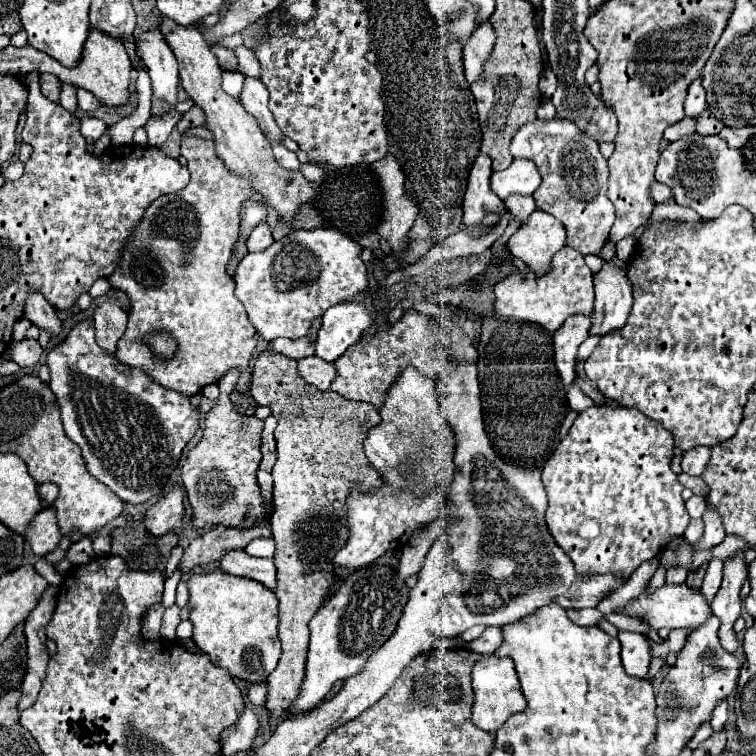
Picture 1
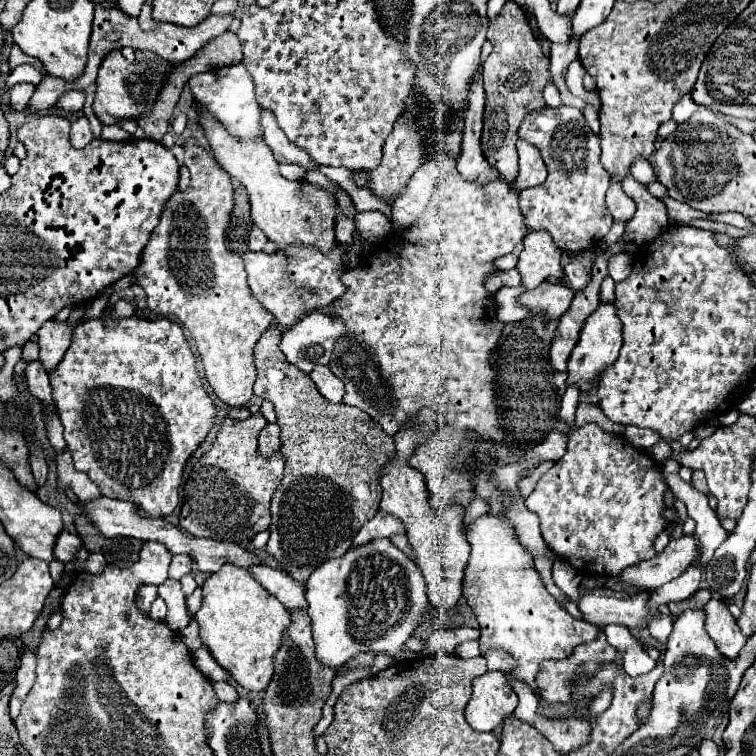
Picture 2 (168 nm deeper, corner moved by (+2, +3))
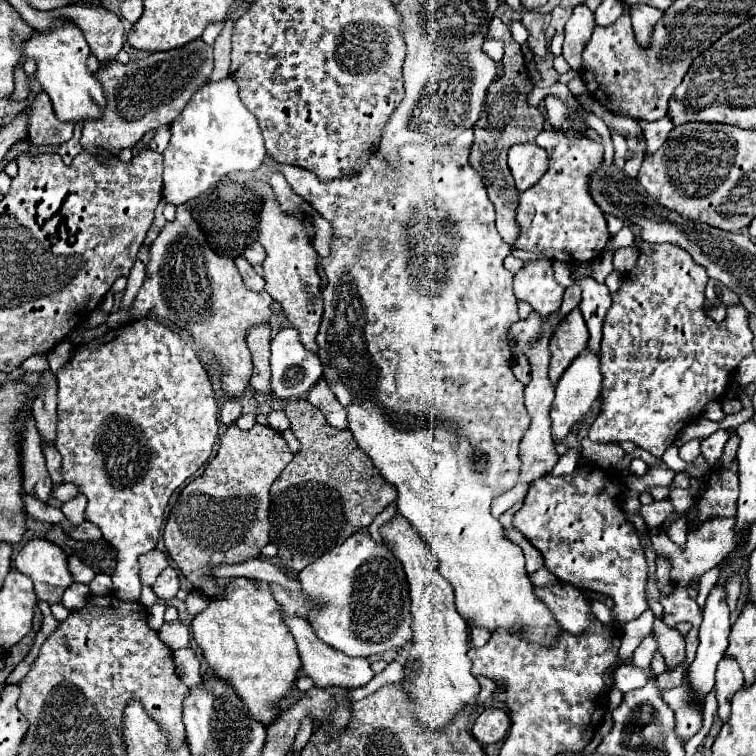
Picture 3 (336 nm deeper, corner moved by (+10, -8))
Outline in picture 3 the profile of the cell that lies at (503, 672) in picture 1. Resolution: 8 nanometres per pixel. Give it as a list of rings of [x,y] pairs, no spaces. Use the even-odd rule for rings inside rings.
[[[485,707],[481,715],[475,719],[471,729],[473,737],[481,745],[491,745],[501,741],[507,731],[509,731],[509,717],[503,709],[497,709],[497,707]]]

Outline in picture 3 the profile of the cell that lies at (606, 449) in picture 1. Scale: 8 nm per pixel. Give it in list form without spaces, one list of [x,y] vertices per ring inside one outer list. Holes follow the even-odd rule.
[[[577,465],[569,475],[543,475],[533,481],[525,497],[523,507],[513,515],[513,525],[537,547],[545,557],[545,567],[565,583],[571,583],[579,589],[595,591],[609,595],[615,601],[615,617],[619,623],[637,619],[649,605],[645,599],[647,583],[647,559],[639,537],[635,535],[633,523],[625,517],[621,505],[621,485],[625,479],[617,471],[605,471],[595,465]]]

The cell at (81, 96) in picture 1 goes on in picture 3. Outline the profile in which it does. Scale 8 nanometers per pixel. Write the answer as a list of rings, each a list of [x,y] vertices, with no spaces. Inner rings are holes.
[[[39,93],[33,101],[33,113],[29,121],[29,141],[31,143],[47,143],[59,145],[71,139],[73,123],[61,123],[57,115],[53,115],[51,99],[45,93]]]

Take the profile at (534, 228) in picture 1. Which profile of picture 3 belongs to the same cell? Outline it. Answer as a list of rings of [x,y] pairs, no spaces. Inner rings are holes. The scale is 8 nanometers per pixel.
[[[545,259],[527,261],[513,279],[515,297],[529,303],[543,317],[557,311],[563,301],[563,287],[553,279],[553,263]]]

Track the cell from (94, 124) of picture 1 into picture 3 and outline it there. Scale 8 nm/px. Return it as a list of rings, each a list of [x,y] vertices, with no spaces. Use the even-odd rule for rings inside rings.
[[[77,123],[77,125],[75,125],[75,131],[73,131],[73,137],[71,137],[69,141],[65,141],[65,143],[61,143],[61,145],[57,147],[57,153],[61,155],[61,159],[63,159],[65,165],[69,165],[69,163],[73,161],[73,157],[75,157],[77,153],[83,151],[79,139],[81,139],[81,125]]]

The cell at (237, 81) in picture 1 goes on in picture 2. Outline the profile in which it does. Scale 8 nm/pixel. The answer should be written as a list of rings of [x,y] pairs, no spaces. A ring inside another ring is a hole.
[[[239,62],[233,66],[223,66],[211,72],[195,74],[189,80],[189,88],[193,94],[193,100],[197,104],[197,110],[207,112],[215,120],[223,124],[223,128],[237,140],[251,140],[251,138],[263,138],[261,130],[261,106],[255,98],[255,84],[247,68]]]

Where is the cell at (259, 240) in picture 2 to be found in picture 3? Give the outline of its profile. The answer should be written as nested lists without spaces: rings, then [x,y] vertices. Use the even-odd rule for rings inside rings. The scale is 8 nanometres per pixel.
[[[255,241],[251,243],[247,249],[245,249],[245,255],[243,255],[251,265],[257,265],[257,263],[263,263],[265,259],[265,249]]]

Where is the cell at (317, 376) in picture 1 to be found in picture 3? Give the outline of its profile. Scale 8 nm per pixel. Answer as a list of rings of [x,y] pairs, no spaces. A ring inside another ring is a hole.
[[[319,379],[311,387],[311,391],[307,395],[307,401],[325,415],[325,419],[329,421],[329,425],[333,425],[337,429],[345,429],[347,427],[345,407],[341,407],[341,403],[337,401],[337,397],[333,395],[333,391],[329,389],[329,385],[323,379]]]

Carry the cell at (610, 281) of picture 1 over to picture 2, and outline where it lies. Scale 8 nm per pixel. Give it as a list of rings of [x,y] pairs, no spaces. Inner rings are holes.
[[[599,304],[597,312],[593,312],[593,316],[589,316],[589,320],[585,322],[585,326],[581,330],[581,338],[579,338],[577,346],[573,348],[573,354],[569,358],[567,386],[575,384],[579,388],[579,394],[587,396],[593,388],[593,380],[599,378],[601,372],[617,360],[621,340],[623,340],[621,338],[621,322],[617,320],[615,306],[613,304]]]

